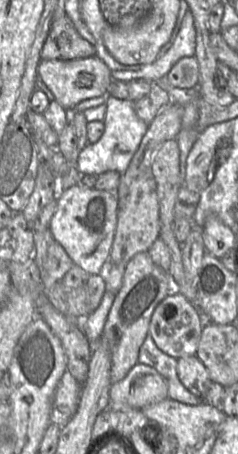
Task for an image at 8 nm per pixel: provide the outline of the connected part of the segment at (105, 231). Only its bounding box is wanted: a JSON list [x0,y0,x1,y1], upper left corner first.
[49,185,118,275]

